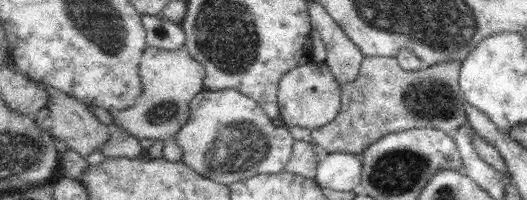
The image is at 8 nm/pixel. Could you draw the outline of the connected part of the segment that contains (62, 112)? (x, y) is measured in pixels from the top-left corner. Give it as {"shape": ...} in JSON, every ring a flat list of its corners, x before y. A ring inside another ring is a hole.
{"shape":[[38,83,38,85,49,92,50,103,45,108,49,108,53,125,47,131,51,132,53,137,65,141,69,149,80,153,82,156,98,151,99,147,103,147,109,141,114,128,99,122,91,110,87,108,87,105,76,101,62,91,49,88,41,83]]}

